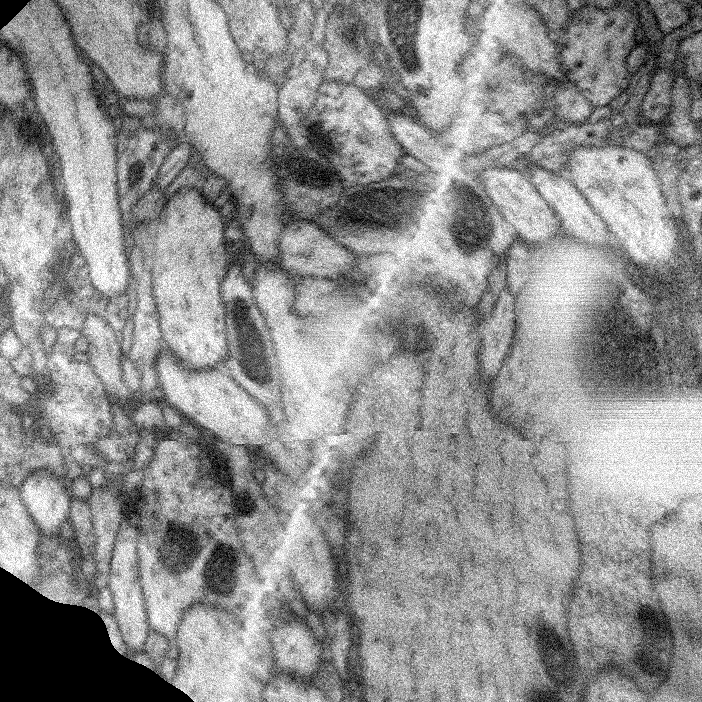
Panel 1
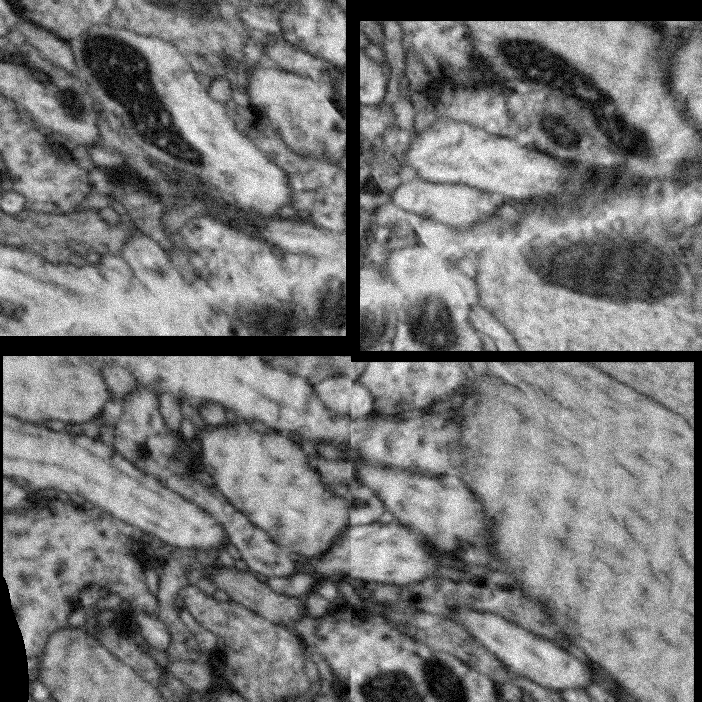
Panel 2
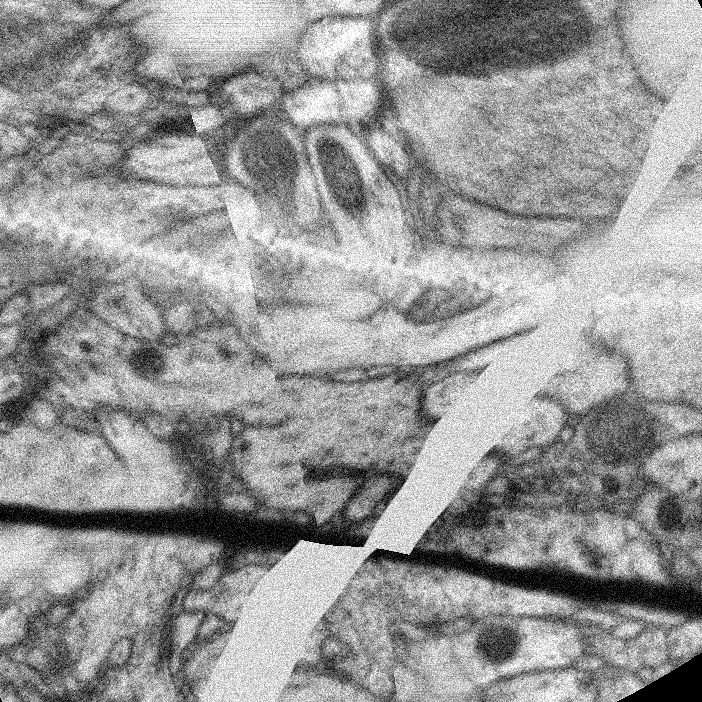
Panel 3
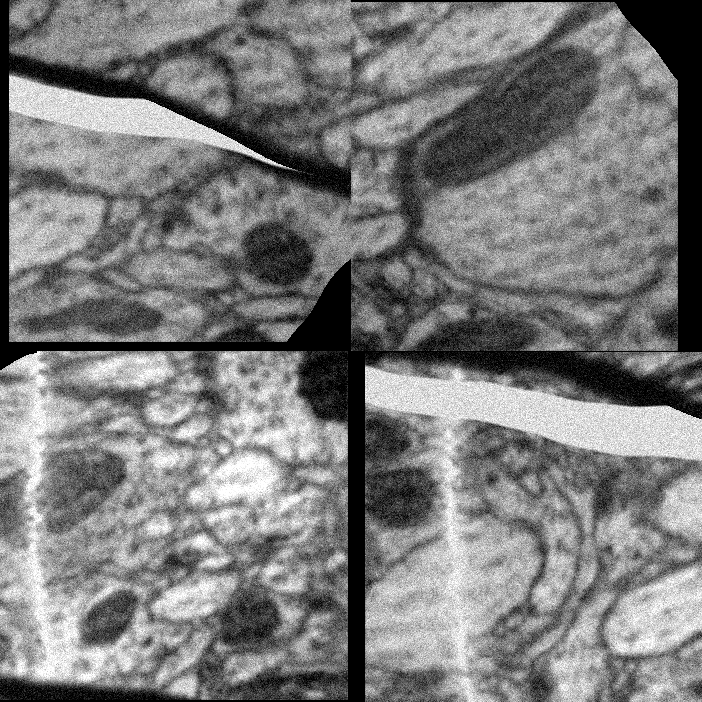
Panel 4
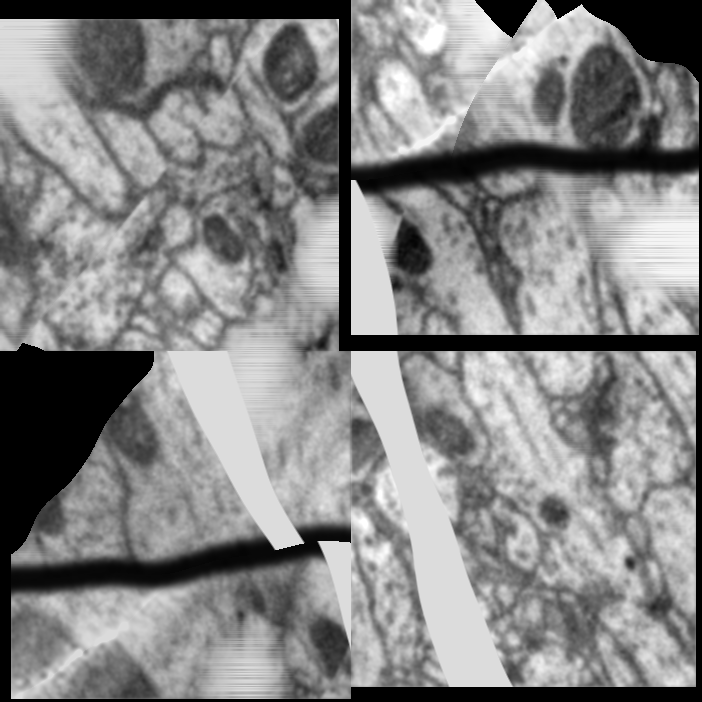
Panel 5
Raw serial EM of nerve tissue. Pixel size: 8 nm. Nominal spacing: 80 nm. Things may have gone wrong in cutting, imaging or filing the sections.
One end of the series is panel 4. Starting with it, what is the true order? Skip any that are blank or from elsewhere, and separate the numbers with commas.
4, 3, 5, 2, 1

